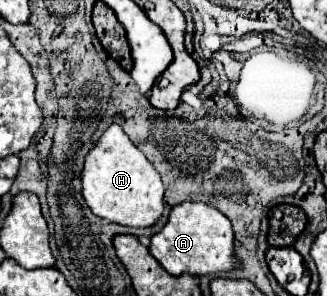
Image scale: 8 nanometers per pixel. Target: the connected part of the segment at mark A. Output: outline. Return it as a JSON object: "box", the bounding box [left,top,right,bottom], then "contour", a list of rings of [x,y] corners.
{"box":[150,202,242,276],"contour":[[[182,202],[174,206],[162,232],[150,238],[150,252],[172,276],[204,276],[242,268],[234,254],[234,230],[230,220],[216,208],[202,202]]]}

